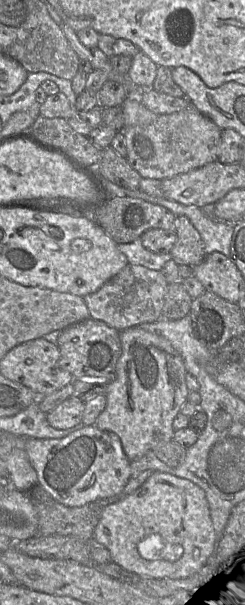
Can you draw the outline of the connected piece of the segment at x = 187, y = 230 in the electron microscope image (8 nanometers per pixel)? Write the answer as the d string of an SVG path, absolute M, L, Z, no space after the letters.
M184 215L177 216L177 240L170 253L178 265L196 266L205 257L204 242L191 221Z

